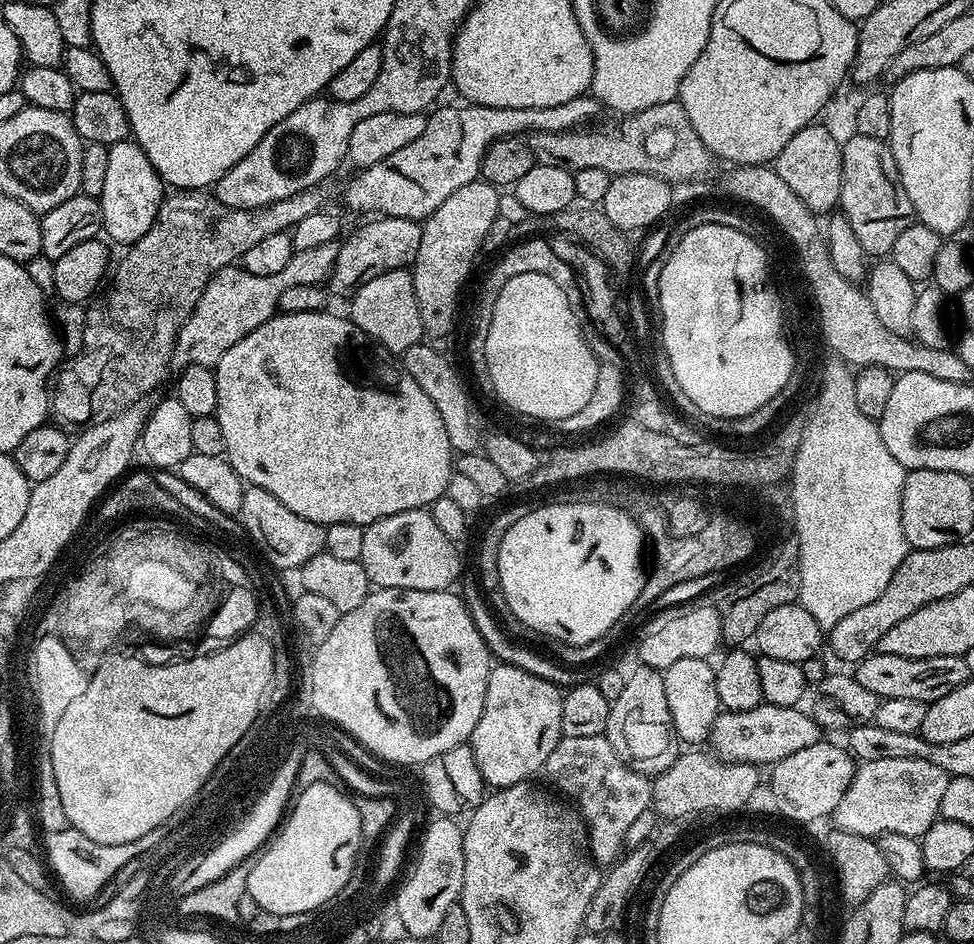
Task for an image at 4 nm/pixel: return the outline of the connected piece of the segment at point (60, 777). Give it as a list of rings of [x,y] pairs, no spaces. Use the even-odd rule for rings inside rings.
[[[242,636],[225,643],[217,652],[208,652],[205,656],[192,656],[189,660],[176,660],[173,664],[159,664],[153,662],[145,664],[138,662],[135,657],[127,660],[123,654],[116,654],[110,662],[100,662],[95,665],[90,684],[80,696],[76,697],[71,707],[66,709],[66,714],[60,719],[59,728],[55,729],[55,735],[50,739],[50,754],[53,756],[54,776],[57,778],[58,791],[62,798],[62,810],[66,810],[66,818],[77,827],[86,838],[94,838],[94,842],[106,842],[107,844],[121,844],[122,842],[134,842],[138,838],[154,831],[155,828],[167,825],[170,820],[169,812],[199,787],[212,765],[227,751],[228,745],[240,736],[248,722],[252,720],[253,712],[259,701],[260,690],[264,682],[268,680],[269,668],[271,668],[271,652],[264,640],[252,636],[245,639]]]

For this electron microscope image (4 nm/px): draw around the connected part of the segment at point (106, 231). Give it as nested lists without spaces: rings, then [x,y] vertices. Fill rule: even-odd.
[[[129,138],[110,144],[108,153],[110,159],[106,183],[98,197],[104,223],[102,232],[113,245],[131,246],[138,242],[138,238],[142,238],[142,234],[146,234],[146,230],[150,230],[150,226],[154,226],[154,218],[158,218],[160,204],[166,195],[166,185],[135,140]]]

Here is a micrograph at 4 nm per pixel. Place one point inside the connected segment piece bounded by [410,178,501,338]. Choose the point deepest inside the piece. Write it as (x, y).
(452, 236)

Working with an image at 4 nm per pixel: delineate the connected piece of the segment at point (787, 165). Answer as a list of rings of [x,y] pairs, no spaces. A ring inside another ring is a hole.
[[[820,122],[807,124],[782,150],[776,155],[774,167],[778,178],[806,202],[811,212],[817,214],[828,214],[840,203],[842,194],[842,154],[840,149],[841,141],[836,141],[836,136],[828,128],[823,128]],[[832,208],[832,209],[831,209]],[[824,212],[824,213],[823,213]]]

